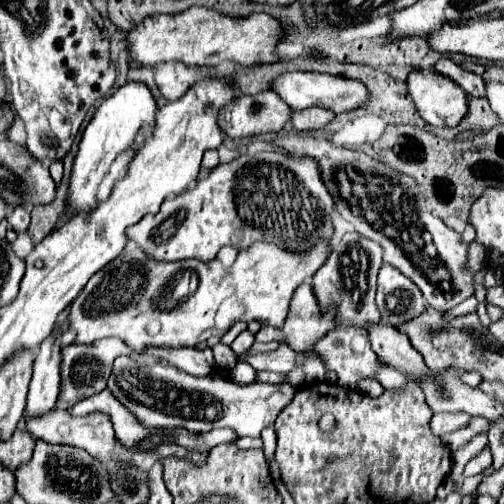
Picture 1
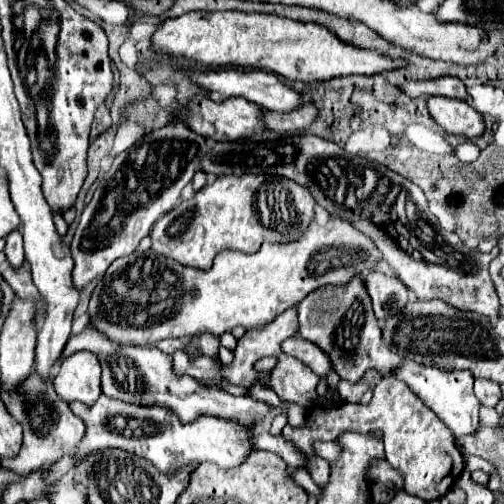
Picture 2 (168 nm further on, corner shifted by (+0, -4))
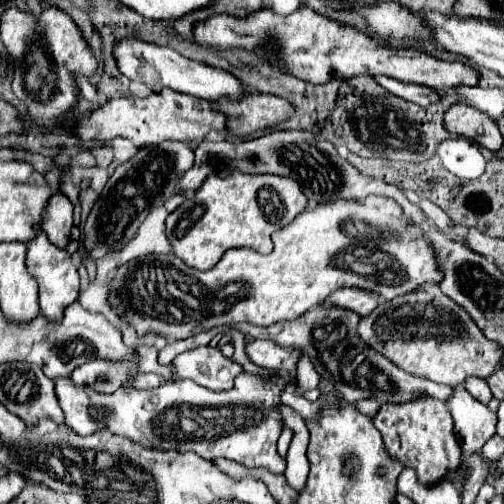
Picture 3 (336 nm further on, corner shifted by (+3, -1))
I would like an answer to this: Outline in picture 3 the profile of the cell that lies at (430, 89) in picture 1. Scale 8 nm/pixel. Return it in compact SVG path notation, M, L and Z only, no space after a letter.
M462 103L452 105L444 113L444 127L450 133L470 137L482 147L488 147L494 151L502 147L502 135L498 131L496 121L470 105L462 105Z

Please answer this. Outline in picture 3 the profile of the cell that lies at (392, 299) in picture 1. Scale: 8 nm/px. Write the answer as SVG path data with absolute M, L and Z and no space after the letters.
M360 287L336 289L326 301L332 303L332 305L352 309L352 311L360 313L362 317L366 317L368 313L372 313L378 307L378 295L368 291L368 289L360 289Z

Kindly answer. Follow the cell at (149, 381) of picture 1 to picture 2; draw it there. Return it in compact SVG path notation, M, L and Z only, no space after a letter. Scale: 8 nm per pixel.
M87 324L79 334L67 340L67 348L63 350L61 358L67 358L81 350L95 352L95 356L99 356L99 364L103 368L103 394L105 396L117 398L123 402L143 404L143 406L149 406L149 404L167 406L173 412L177 412L183 424L195 420L199 414L209 414L209 416L221 416L221 418L235 418L239 424L253 426L269 410L265 402L259 402L251 396L231 396L215 388L203 388L191 376L177 378L173 372L171 358L159 352L157 348L135 346L135 344L115 344L107 336L101 336L99 330L91 328L91 324Z

